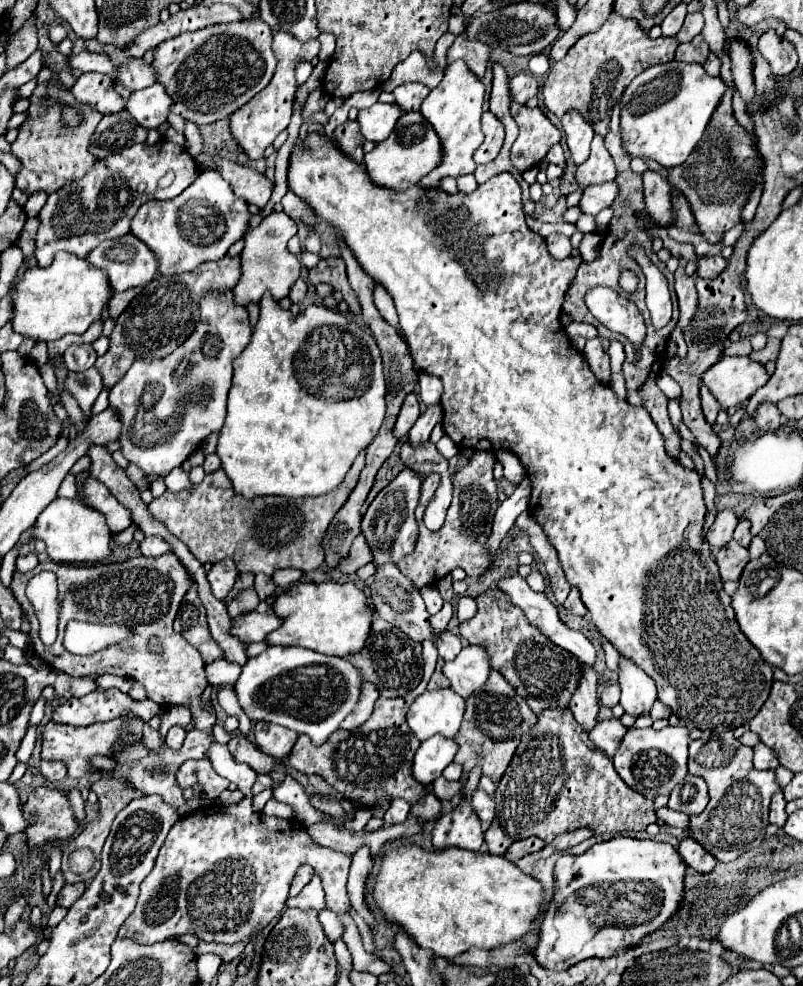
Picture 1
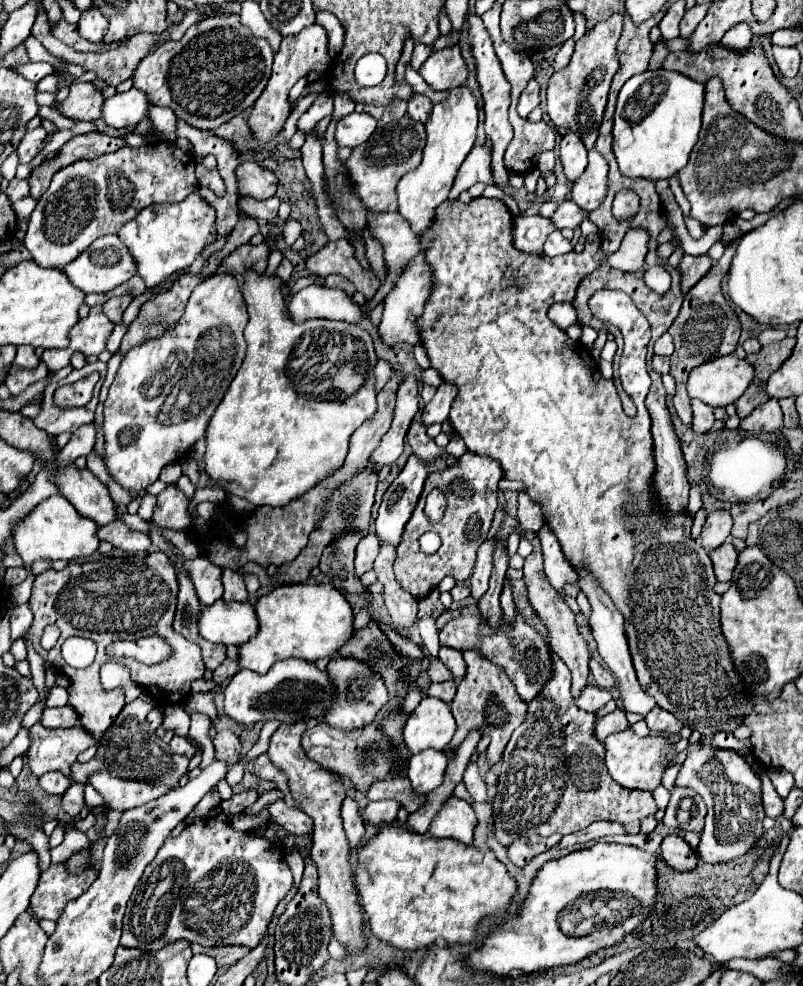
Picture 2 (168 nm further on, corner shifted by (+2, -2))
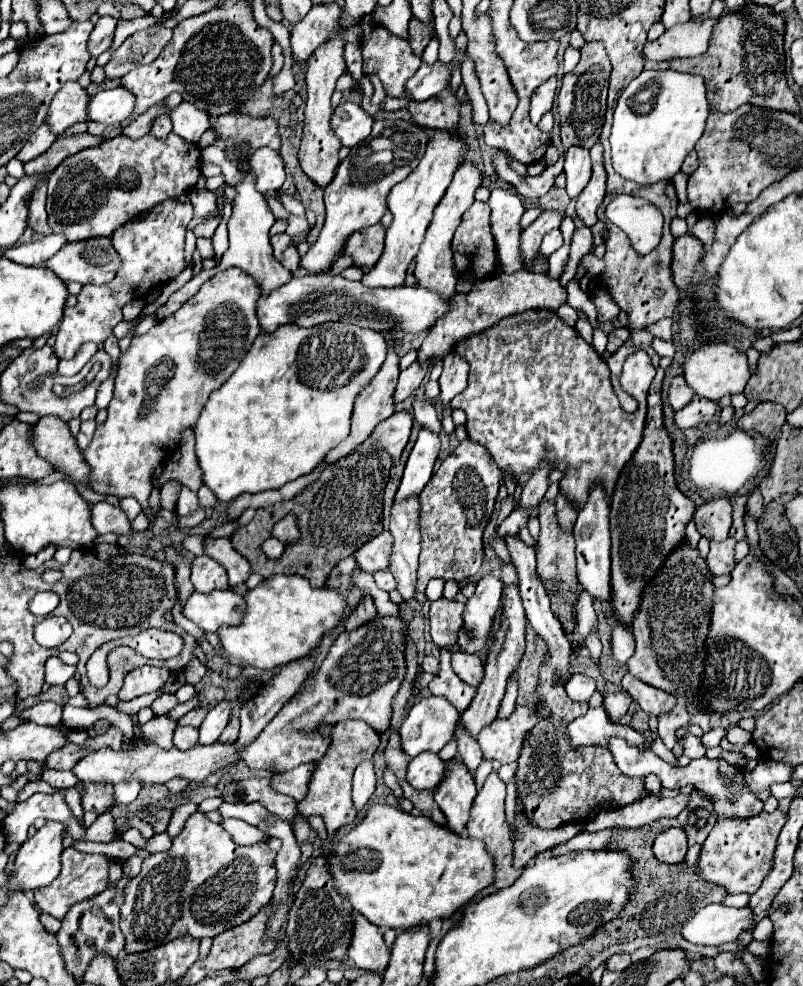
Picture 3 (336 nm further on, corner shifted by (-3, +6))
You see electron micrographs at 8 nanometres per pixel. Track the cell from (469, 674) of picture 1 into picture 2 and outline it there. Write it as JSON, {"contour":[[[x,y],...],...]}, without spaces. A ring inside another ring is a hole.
{"contour":[[[430,660],[430,668],[428,668],[430,680],[432,682],[444,682],[444,680],[456,680],[454,674],[440,662],[440,660]]]}

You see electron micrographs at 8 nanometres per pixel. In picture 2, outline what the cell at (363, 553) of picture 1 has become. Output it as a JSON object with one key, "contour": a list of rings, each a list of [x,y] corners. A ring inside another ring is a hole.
{"contour":[[[368,532],[362,540],[360,540],[360,544],[358,544],[358,548],[356,548],[356,562],[354,562],[354,570],[356,570],[356,576],[362,576],[364,572],[368,572],[368,570],[372,570],[372,564],[374,564],[374,558],[378,556],[378,538],[372,534],[372,532]]]}

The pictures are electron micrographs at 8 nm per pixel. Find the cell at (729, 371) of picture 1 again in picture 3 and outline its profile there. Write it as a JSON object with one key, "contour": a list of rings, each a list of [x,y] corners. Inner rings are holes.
{"contour":[[[703,344],[695,348],[683,364],[683,378],[687,386],[693,388],[701,398],[713,402],[719,402],[719,398],[723,398],[725,394],[741,394],[749,376],[747,356],[729,344]]]}

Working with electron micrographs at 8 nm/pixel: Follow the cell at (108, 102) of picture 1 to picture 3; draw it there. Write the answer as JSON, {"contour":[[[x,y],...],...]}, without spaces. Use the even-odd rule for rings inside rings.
{"contour":[[[67,82],[51,100],[45,122],[51,134],[61,136],[69,126],[87,120],[87,92],[79,82]]]}

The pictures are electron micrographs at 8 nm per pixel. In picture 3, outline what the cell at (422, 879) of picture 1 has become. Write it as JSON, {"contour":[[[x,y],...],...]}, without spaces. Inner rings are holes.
{"contour":[[[373,804],[351,832],[333,842],[327,864],[337,892],[355,912],[363,914],[379,928],[395,930],[411,930],[419,924],[429,924],[433,918],[449,918],[495,880],[495,866],[491,856],[487,856],[483,842],[457,836],[425,816],[411,816],[389,804]]]}

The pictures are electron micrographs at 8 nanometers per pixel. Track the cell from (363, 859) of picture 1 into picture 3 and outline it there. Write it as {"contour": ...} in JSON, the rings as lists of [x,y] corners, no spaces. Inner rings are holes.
{"contour":[[[365,760],[355,768],[355,776],[353,776],[353,802],[357,810],[361,810],[367,804],[373,790],[375,790],[373,760]]]}

